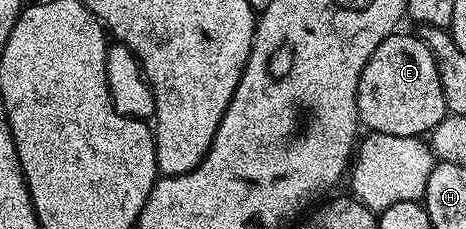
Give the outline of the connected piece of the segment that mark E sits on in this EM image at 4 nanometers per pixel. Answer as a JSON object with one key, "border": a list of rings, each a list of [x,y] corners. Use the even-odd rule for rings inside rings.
{"border":[[[418,34],[384,38],[362,68],[358,119],[370,132],[425,137],[448,115],[437,59]]]}

